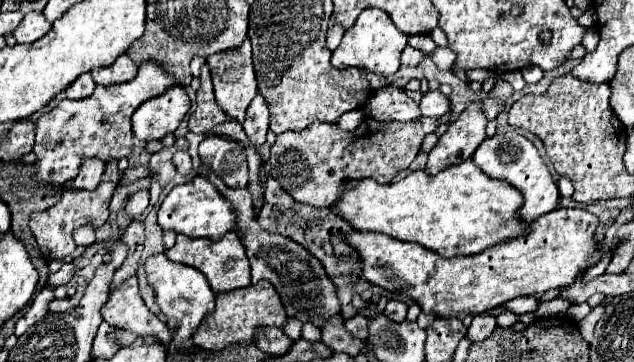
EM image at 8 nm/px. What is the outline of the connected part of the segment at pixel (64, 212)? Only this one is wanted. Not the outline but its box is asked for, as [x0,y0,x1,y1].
[29,159,119,261]

